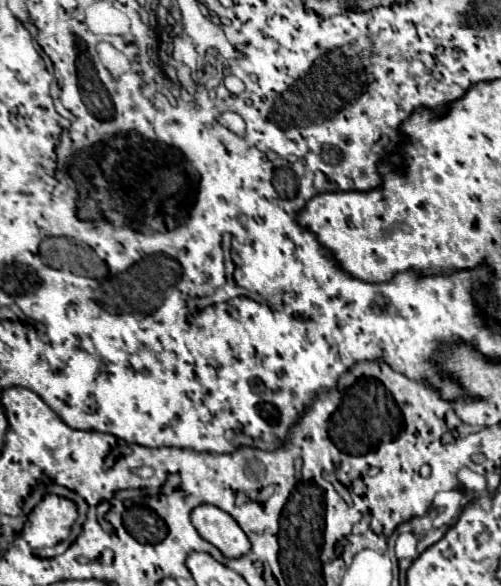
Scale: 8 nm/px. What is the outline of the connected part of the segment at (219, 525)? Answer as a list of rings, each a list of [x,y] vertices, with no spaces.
[[[201,504],[191,512],[191,522],[195,530],[221,550],[225,558],[239,558],[251,550],[247,534],[239,528],[239,524],[223,510]]]

